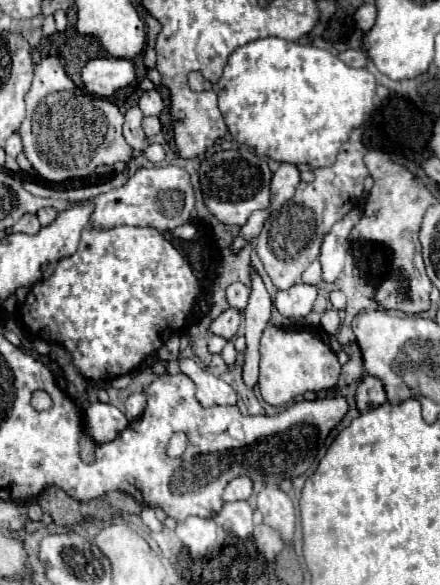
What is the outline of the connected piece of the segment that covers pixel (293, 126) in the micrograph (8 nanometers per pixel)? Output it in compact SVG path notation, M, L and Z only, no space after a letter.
M267 37L237 47L225 65L225 71L215 85L219 109L229 127L229 133L243 145L253 147L259 155L267 155L281 163L309 163L315 167L333 165L337 153L349 133L365 123L375 111L375 77L367 69L347 67L337 55L315 45Z

